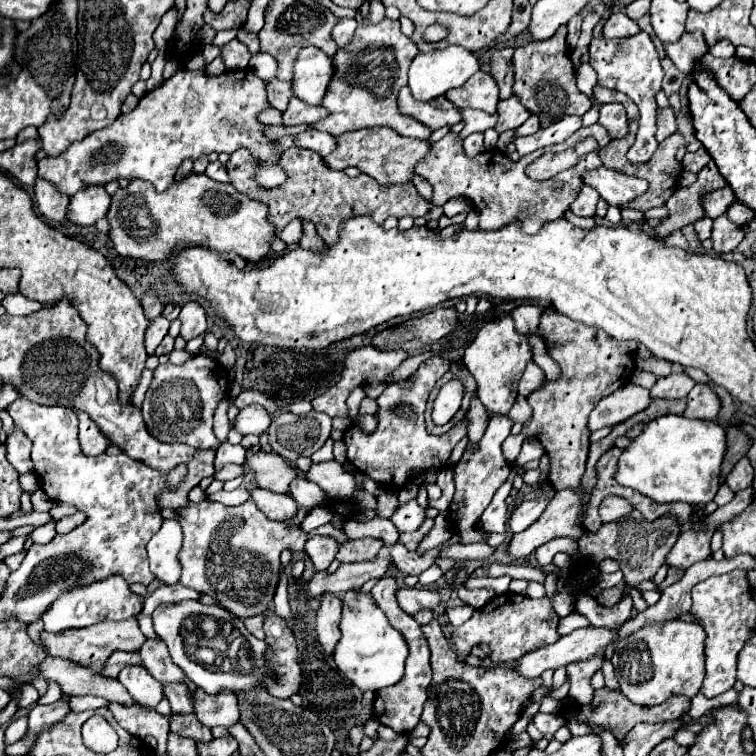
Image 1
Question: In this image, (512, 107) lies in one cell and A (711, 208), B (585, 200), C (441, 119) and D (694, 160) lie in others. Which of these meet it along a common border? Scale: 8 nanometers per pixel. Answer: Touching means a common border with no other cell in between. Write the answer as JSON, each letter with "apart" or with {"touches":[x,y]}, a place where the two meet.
{"A":"apart","B":"apart","C":"apart","D":"apart"}

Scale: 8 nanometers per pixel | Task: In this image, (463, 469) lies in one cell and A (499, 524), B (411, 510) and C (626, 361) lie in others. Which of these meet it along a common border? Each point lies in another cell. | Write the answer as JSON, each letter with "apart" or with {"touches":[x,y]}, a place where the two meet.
{"A":{"touches":[491,500]},"B":"apart","C":{"touches":[503,453]}}

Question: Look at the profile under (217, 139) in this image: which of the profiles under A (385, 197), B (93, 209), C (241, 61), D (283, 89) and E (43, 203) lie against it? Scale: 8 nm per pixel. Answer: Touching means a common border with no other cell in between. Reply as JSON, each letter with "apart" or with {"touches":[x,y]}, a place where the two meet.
{"A":{"touches":[256,166]},"B":{"touches":[85,186]},"C":{"touches":[236,70]},"D":{"touches":[266,95]},"E":{"touches":[53,184]}}

